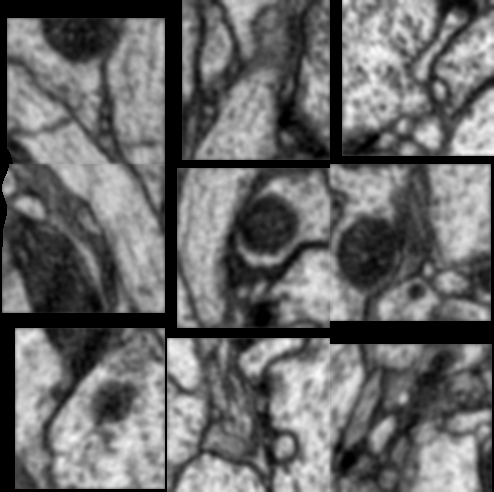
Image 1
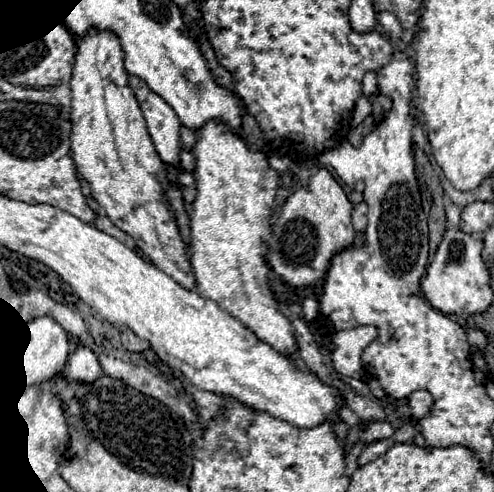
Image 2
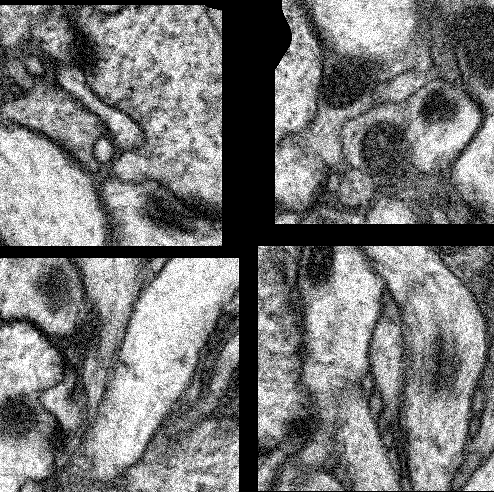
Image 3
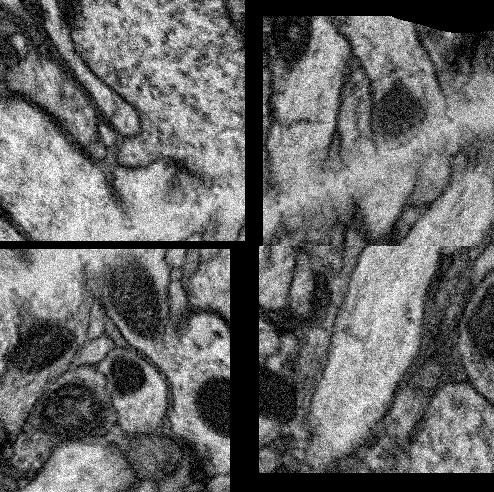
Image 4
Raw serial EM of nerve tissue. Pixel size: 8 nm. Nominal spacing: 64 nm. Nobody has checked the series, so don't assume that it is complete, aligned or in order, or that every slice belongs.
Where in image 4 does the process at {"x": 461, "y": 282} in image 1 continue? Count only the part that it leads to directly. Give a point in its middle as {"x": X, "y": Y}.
{"x": 94, "y": 352}

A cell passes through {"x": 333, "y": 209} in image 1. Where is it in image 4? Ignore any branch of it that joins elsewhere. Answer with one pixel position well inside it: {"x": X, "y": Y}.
{"x": 176, "y": 302}

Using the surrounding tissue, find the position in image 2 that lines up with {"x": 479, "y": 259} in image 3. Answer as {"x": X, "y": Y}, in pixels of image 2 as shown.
{"x": 34, "y": 102}

